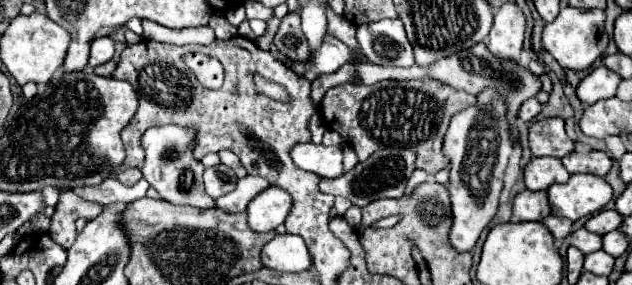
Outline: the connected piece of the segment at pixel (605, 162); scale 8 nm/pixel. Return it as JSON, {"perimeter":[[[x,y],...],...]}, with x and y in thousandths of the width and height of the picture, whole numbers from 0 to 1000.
{"perimeter":[[[907,530],[903,544],[891,551],[888,565],[900,607],[935,607],[935,614],[948,614],[948,621],[957,621],[970,579],[967,551],[954,530],[935,530],[935,537]]]}

